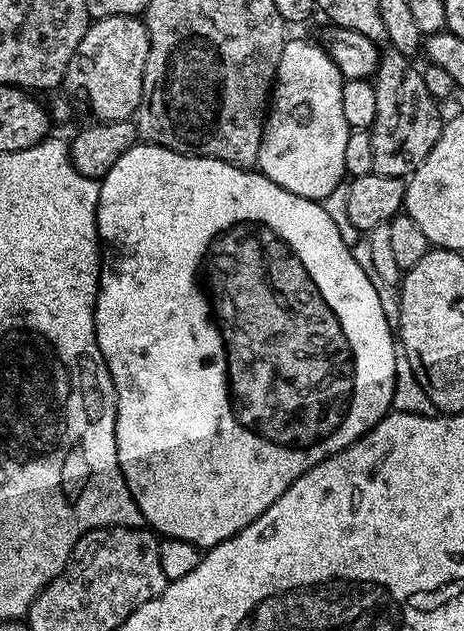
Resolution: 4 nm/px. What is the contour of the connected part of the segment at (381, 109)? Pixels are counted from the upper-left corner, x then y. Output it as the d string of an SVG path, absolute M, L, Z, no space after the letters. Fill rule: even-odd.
M393 50L383 51L378 62L376 79L373 81L374 93L376 94L376 114L372 125L370 141L374 147L374 172L379 176L409 177L428 158L432 146L442 133L444 116L438 113L438 104L430 93L430 88L418 77L418 72L413 68L411 57Z

